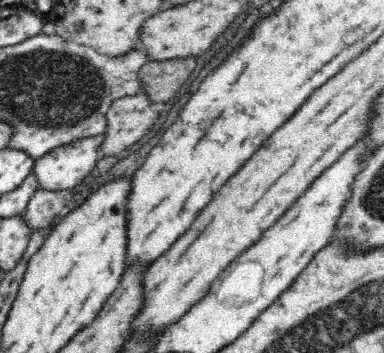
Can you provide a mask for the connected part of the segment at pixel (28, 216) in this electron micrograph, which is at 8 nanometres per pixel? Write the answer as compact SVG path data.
M39 188L29 197L27 208L21 213L29 230L35 231L47 227L57 215L63 213L63 207L75 201L73 190L45 191Z

